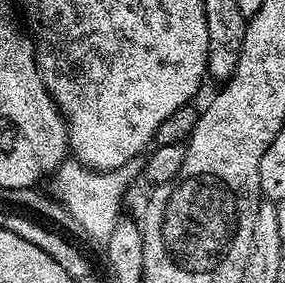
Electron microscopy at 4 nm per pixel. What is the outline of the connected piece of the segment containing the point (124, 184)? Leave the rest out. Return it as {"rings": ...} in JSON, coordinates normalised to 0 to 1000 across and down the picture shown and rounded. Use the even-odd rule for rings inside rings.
{"rings":[[[502,544],[442,569],[393,604],[330,604],[274,565],[246,555],[221,565],[179,622],[179,686],[211,714],[235,763],[281,795],[284,809],[344,859],[365,859],[389,834],[393,809],[421,770],[421,731],[449,661],[502,615],[512,558]]]}

